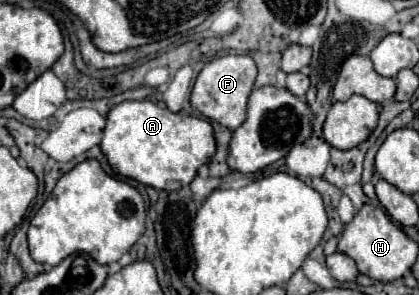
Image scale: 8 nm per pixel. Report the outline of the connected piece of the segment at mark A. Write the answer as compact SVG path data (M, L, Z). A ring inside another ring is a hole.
M127 100L109 110L107 126L101 140L101 152L105 154L113 172L123 178L137 180L155 190L179 190L197 176L197 168L201 164L209 162L215 152L215 138L211 124L203 118L181 118L179 114L169 112L163 104L155 104L151 100Z

